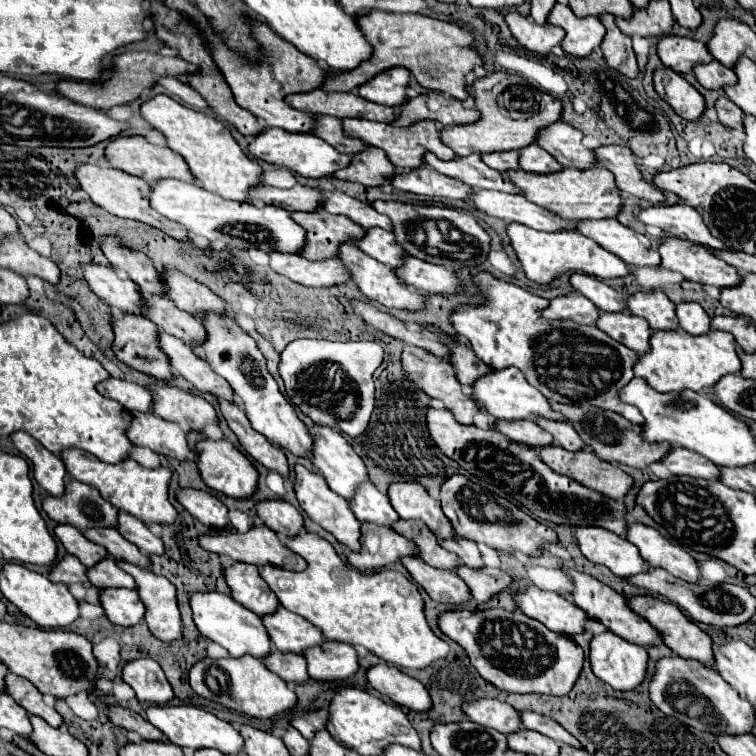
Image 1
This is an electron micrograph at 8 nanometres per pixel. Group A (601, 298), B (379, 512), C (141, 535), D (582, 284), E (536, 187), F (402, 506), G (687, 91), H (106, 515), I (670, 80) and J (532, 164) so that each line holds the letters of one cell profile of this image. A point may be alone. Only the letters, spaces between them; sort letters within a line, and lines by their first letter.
A D
B
C
E
F
G I
H
J

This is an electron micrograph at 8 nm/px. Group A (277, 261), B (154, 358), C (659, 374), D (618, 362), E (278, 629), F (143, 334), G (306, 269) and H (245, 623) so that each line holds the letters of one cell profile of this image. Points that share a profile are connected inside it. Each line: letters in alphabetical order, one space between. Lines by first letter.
A G
B F
C
D
E
H

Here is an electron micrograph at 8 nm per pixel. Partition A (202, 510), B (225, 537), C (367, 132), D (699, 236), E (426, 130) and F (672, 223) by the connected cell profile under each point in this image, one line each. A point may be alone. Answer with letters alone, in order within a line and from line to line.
A
B
C E
D F

